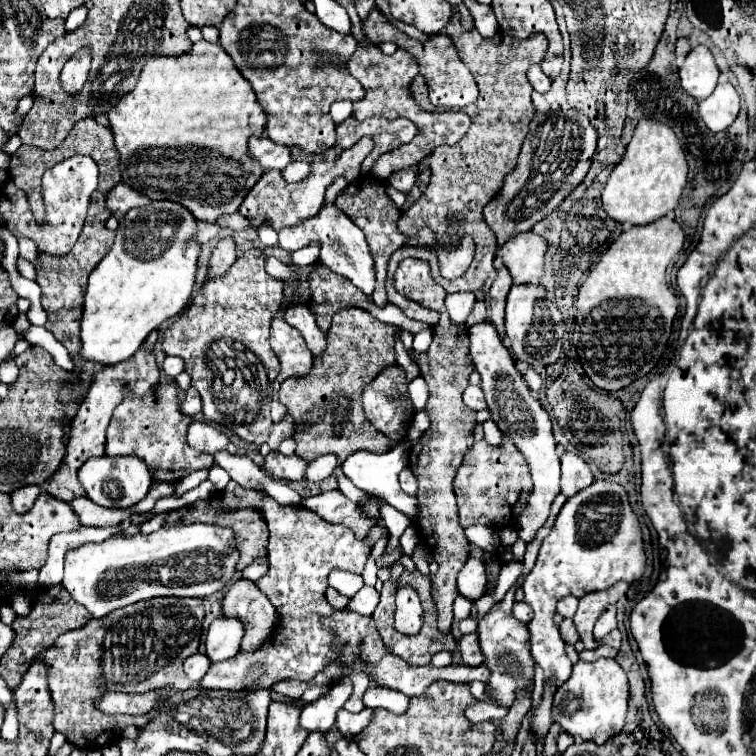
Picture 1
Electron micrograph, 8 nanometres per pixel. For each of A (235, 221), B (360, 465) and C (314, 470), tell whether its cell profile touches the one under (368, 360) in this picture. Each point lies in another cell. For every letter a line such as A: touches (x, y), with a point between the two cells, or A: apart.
A: apart
B: touches (366, 450)
C: touches (326, 454)

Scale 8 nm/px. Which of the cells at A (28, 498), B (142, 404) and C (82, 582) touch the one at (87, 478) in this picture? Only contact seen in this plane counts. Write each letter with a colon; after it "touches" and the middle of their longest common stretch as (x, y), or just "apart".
A: apart
B: touches (138, 459)
C: apart

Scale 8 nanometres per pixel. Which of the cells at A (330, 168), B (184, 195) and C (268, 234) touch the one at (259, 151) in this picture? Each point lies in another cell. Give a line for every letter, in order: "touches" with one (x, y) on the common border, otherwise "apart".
A: touches (273, 168)
B: touches (250, 156)
C: apart

